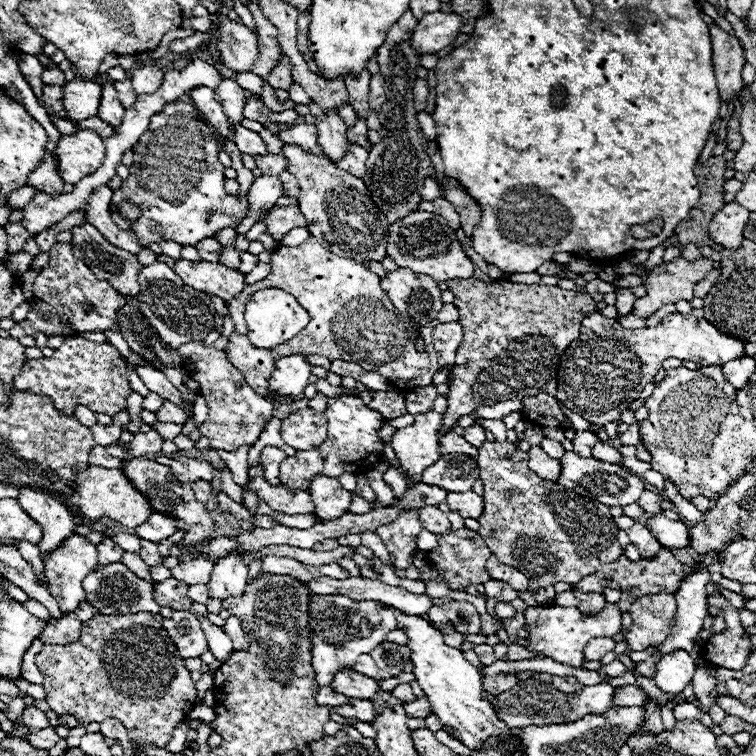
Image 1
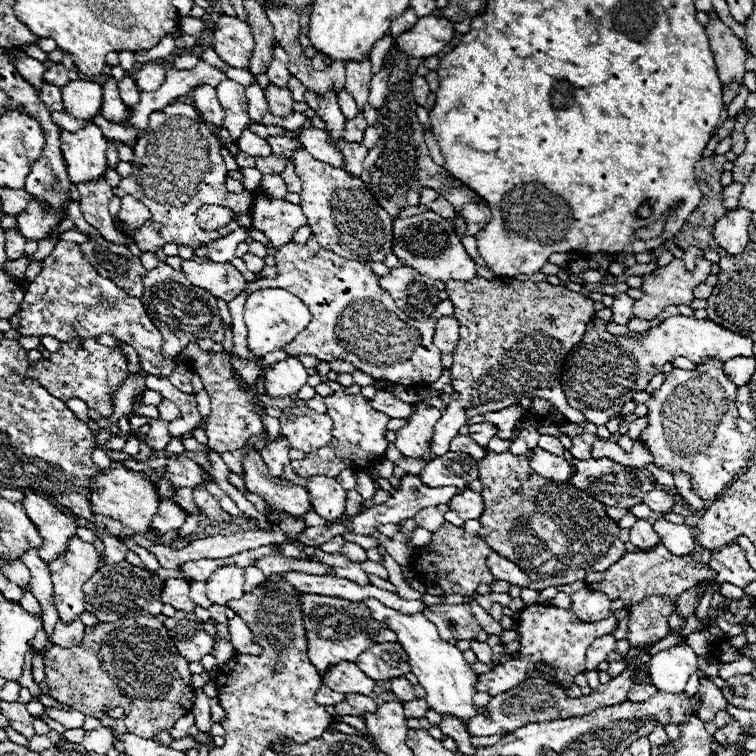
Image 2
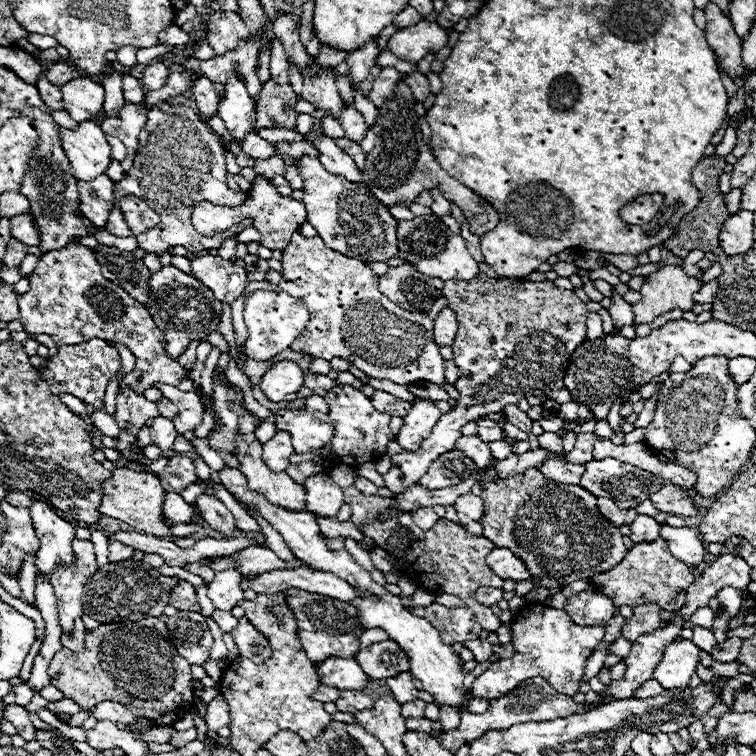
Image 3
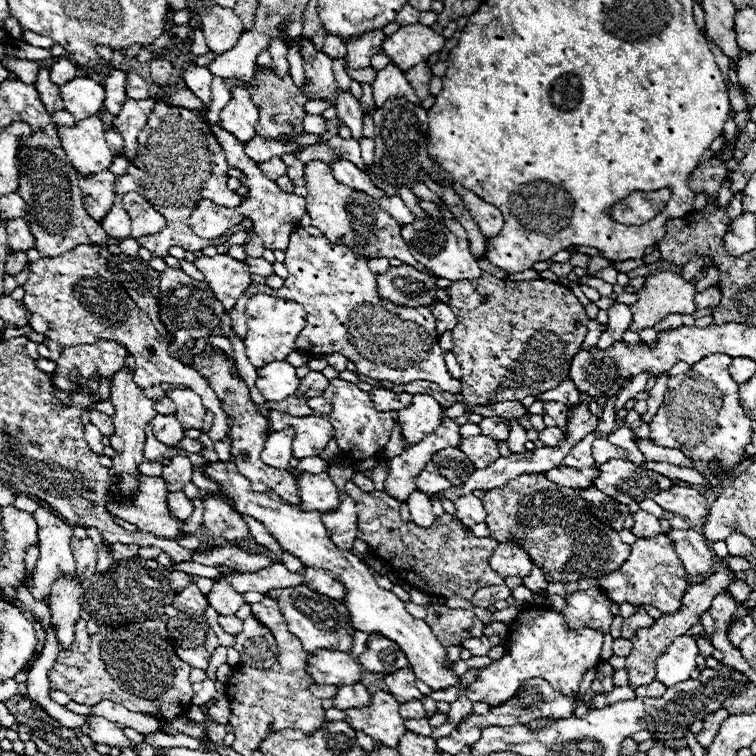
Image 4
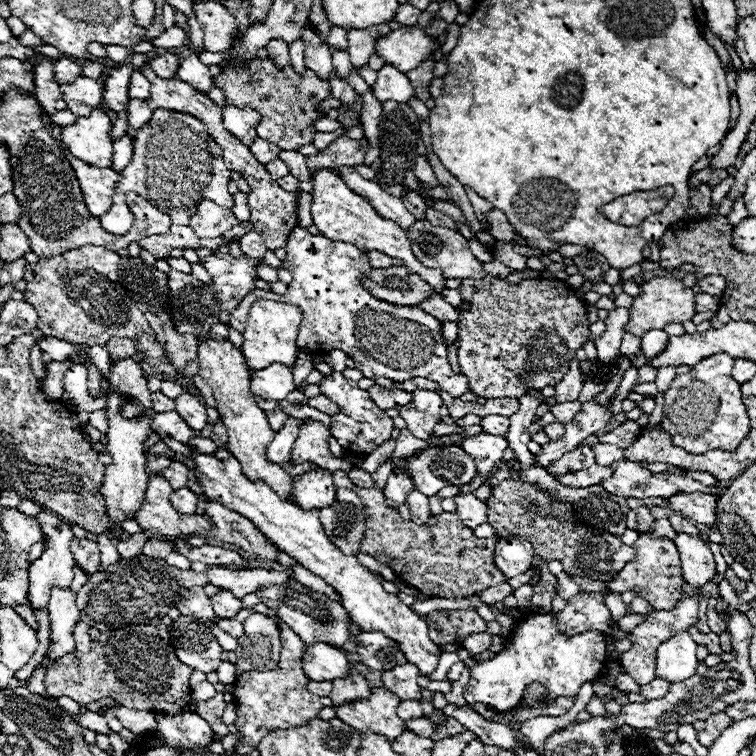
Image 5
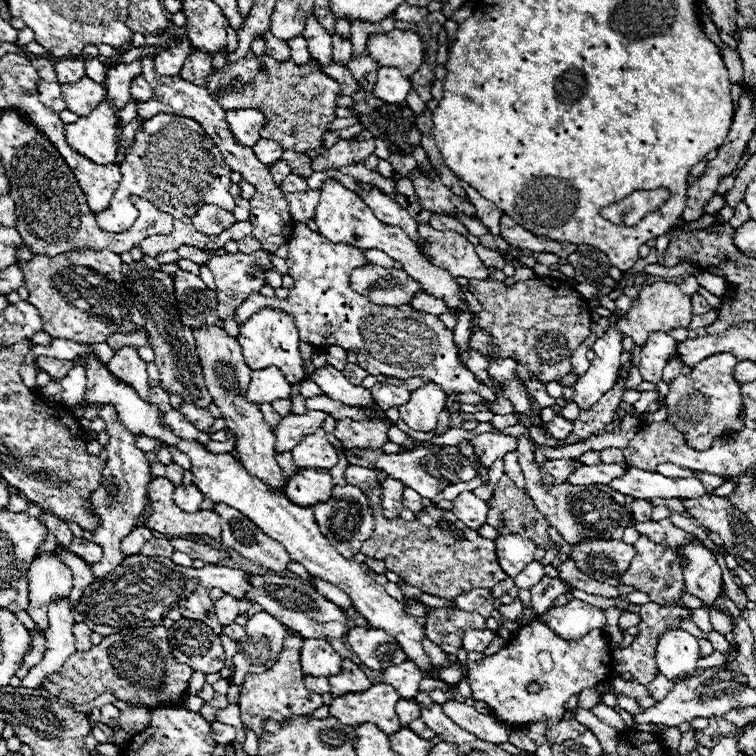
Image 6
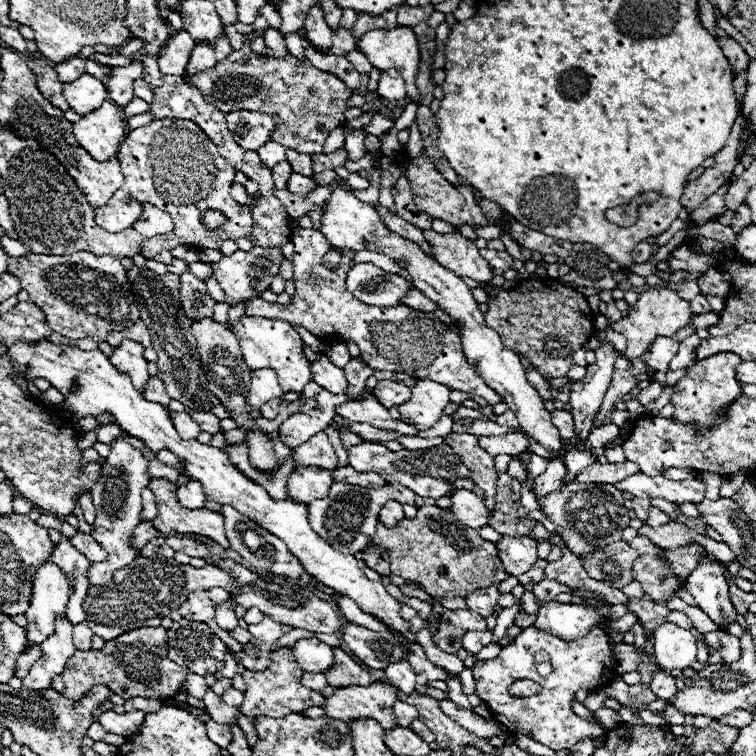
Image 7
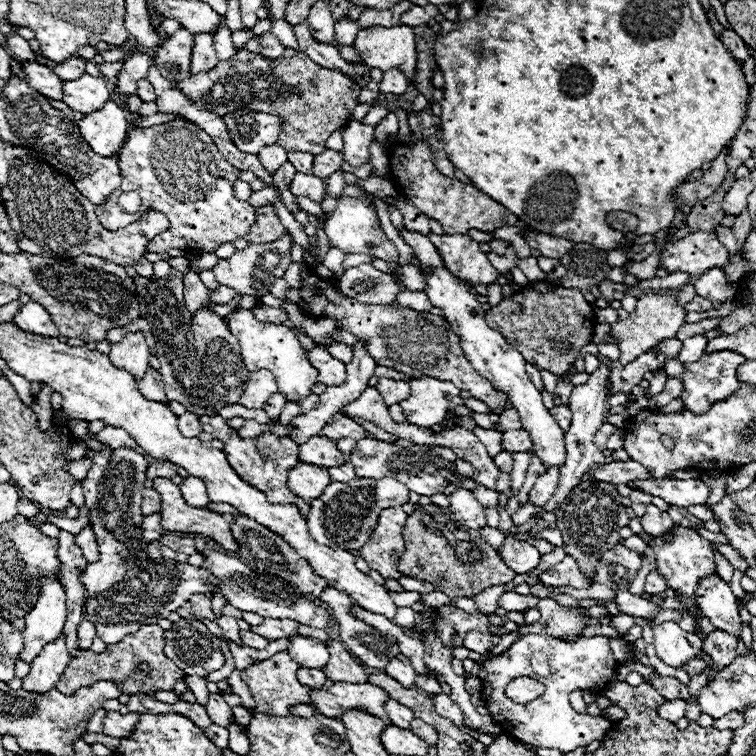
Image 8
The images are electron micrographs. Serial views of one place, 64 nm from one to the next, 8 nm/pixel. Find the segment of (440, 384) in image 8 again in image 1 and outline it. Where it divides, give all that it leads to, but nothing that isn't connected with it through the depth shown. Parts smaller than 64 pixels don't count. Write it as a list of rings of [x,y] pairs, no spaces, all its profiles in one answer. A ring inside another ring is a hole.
[[[430,410],[426,414],[416,414],[414,424],[396,430],[392,438],[392,448],[400,460],[402,470],[422,480],[422,470],[434,464],[440,456],[438,452],[438,426],[442,424],[442,414]]]

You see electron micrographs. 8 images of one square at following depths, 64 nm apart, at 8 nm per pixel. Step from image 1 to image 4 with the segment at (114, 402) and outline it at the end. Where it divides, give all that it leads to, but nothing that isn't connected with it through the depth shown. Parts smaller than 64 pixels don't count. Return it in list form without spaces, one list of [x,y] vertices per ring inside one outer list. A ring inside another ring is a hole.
[[[102,340],[98,344],[80,344],[80,346],[64,348],[62,356],[56,360],[58,372],[54,384],[60,390],[70,392],[72,384],[68,376],[72,368],[78,368],[82,372],[84,382],[88,382],[92,372],[110,378],[114,372],[118,372],[118,368],[122,368],[128,354],[130,352],[126,350],[126,346],[118,344],[116,340]]]

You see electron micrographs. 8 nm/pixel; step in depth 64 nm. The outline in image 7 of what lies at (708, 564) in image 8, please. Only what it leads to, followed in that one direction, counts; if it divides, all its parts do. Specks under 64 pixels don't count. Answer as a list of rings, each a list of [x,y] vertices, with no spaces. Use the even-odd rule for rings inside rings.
[[[686,544],[686,546],[674,548],[674,550],[662,548],[660,554],[666,558],[670,570],[680,578],[682,586],[686,584],[688,576],[698,568],[700,560],[702,560],[704,556],[708,556],[708,552],[706,552],[702,546],[698,546],[698,544]]]

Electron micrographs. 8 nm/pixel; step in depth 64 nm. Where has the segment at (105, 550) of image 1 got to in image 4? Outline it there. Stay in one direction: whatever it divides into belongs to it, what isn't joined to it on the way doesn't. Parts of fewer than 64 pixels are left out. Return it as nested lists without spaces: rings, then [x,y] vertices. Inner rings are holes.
[[[114,544],[112,548],[112,558],[114,560],[124,560],[124,558],[134,558],[138,554],[138,544]]]

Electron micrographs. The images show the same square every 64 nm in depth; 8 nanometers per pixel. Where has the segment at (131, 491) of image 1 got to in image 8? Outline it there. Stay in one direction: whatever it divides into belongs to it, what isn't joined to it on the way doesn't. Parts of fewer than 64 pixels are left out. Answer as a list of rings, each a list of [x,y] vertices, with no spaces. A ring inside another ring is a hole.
[[[156,478],[154,480],[154,490],[158,490],[160,498],[162,498],[162,528],[166,530],[176,530],[176,532],[194,532],[194,534],[204,534],[212,540],[216,540],[224,550],[230,552],[240,552],[238,542],[232,536],[232,524],[234,524],[234,516],[232,514],[216,514],[210,512],[208,508],[194,508],[188,506],[186,500],[182,498],[182,492],[178,488],[178,484],[174,484],[170,478]]]

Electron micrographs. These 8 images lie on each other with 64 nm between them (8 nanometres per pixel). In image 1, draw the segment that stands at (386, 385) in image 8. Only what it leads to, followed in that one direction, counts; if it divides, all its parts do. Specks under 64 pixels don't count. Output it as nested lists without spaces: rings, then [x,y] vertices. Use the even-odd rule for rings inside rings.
[[[374,392],[374,398],[368,404],[376,412],[382,412],[382,416],[386,416],[386,420],[398,418],[398,416],[406,414],[406,402],[404,402],[404,398],[400,398],[394,392]]]

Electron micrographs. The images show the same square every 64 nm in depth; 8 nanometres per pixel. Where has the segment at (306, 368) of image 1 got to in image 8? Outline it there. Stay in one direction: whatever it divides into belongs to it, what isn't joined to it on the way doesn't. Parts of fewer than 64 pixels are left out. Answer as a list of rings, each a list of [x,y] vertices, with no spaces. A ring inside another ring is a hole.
[[[258,370],[258,372],[250,374],[246,388],[242,392],[240,404],[246,408],[262,408],[262,404],[266,404],[266,400],[274,392],[278,392],[274,374],[270,370]]]

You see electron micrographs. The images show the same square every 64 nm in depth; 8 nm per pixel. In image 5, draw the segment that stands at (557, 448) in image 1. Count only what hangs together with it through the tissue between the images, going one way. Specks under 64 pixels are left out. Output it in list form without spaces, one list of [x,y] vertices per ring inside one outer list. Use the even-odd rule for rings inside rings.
[[[552,422],[552,424],[544,426],[544,430],[546,430],[546,434],[548,434],[550,442],[556,442],[556,440],[560,440],[560,438],[564,436],[564,432],[566,432],[564,424],[560,424],[560,422]]]

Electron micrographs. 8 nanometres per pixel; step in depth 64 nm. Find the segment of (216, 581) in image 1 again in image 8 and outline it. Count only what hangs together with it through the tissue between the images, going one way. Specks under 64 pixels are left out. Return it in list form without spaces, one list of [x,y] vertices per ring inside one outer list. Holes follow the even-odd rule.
[[[220,616],[220,618],[216,620],[216,624],[222,628],[222,634],[224,634],[230,642],[236,642],[236,644],[244,646],[244,642],[240,640],[240,628],[238,628],[238,624],[236,624],[234,618],[230,618],[230,616]]]

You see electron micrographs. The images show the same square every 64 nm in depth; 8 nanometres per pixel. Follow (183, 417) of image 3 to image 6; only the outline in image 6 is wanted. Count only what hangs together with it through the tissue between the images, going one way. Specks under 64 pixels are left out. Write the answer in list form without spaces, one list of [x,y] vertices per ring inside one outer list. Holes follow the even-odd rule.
[[[182,402],[180,412],[182,412],[184,416],[188,416],[190,420],[194,420],[194,426],[200,428],[200,432],[206,432],[206,430],[214,424],[214,418],[212,418],[212,414],[210,414],[206,408],[196,408],[196,406],[192,406],[192,404]]]

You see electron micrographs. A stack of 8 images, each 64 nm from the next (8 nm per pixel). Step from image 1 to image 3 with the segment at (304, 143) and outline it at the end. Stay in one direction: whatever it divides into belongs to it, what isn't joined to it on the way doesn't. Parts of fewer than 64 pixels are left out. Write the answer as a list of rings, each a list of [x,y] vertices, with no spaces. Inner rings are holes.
[[[320,136],[314,140],[316,148],[322,152],[320,160],[322,164],[328,168],[330,174],[334,176],[346,176],[348,182],[358,182],[358,184],[364,184],[364,178],[362,178],[362,172],[354,166],[354,162],[350,160],[350,156],[346,156],[336,144],[332,138],[328,136]]]

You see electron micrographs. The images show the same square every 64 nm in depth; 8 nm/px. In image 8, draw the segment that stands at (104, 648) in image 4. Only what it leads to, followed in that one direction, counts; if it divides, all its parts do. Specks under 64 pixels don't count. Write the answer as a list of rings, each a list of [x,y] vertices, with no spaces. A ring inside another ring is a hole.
[[[142,626],[136,634],[126,636],[122,644],[110,644],[102,654],[94,654],[90,650],[82,650],[70,664],[66,666],[66,672],[62,674],[62,680],[58,680],[60,692],[74,692],[80,686],[90,686],[98,680],[114,680],[120,684],[128,684],[134,680],[136,692],[144,692],[140,684],[146,680],[146,692],[156,692],[156,690],[172,690],[178,678],[182,678],[184,672],[172,664],[164,656],[164,630],[160,626]]]

